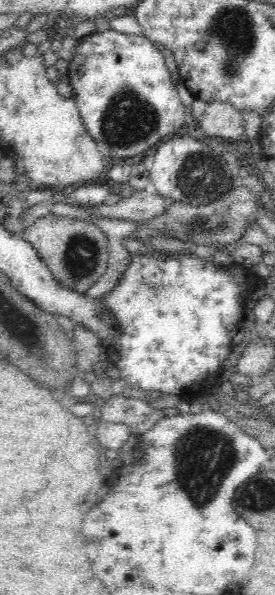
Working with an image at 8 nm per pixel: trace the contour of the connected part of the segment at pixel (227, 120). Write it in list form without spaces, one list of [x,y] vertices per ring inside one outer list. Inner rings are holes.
[[[224,102],[208,104],[203,116],[197,124],[209,135],[217,140],[240,139],[244,131],[242,112],[234,109],[233,105]]]

